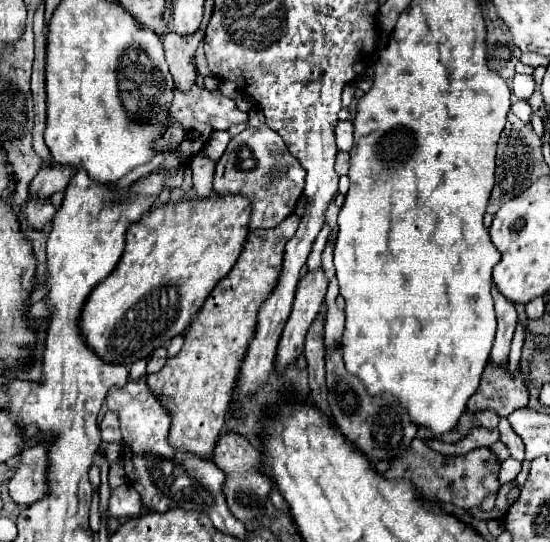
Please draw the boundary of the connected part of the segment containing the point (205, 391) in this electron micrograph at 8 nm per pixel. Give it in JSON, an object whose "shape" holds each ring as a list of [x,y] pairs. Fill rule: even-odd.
{"shape":[[[293,213],[291,217],[281,221],[277,227],[259,229],[259,231],[249,233],[249,239],[247,239],[247,245],[245,245],[241,257],[237,259],[233,269],[227,273],[227,277],[223,277],[223,281],[219,281],[219,285],[215,285],[215,289],[211,291],[207,301],[203,303],[203,307],[199,309],[199,313],[191,321],[189,329],[185,331],[185,345],[179,351],[179,355],[169,359],[167,365],[159,373],[153,373],[153,375],[147,377],[151,391],[171,411],[173,421],[171,421],[169,443],[173,447],[187,449],[187,451],[193,451],[193,453],[203,455],[203,457],[211,457],[213,447],[217,443],[217,437],[219,437],[219,433],[225,425],[227,413],[229,413],[229,401],[231,401],[231,395],[233,395],[233,387],[235,387],[247,345],[249,345],[249,341],[253,339],[253,333],[255,333],[257,311],[259,311],[261,303],[269,297],[269,293],[277,285],[277,277],[279,277],[279,271],[281,271],[281,265],[283,265],[285,243],[295,233],[297,225],[299,225],[299,217]]]}

